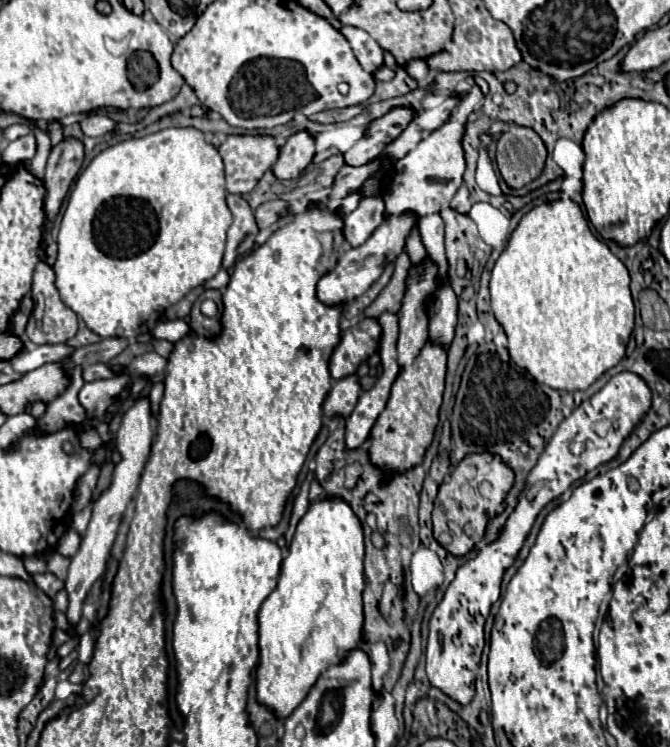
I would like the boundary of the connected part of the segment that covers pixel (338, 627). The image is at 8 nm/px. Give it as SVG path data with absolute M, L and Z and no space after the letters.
M323 498L311 504L301 518L289 554L281 564L277 588L263 602L259 612L259 666L255 670L257 702L271 710L277 718L287 718L299 702L309 694L319 674L331 662L339 662L347 650L355 650L363 630L363 528L349 504L341 498Z

